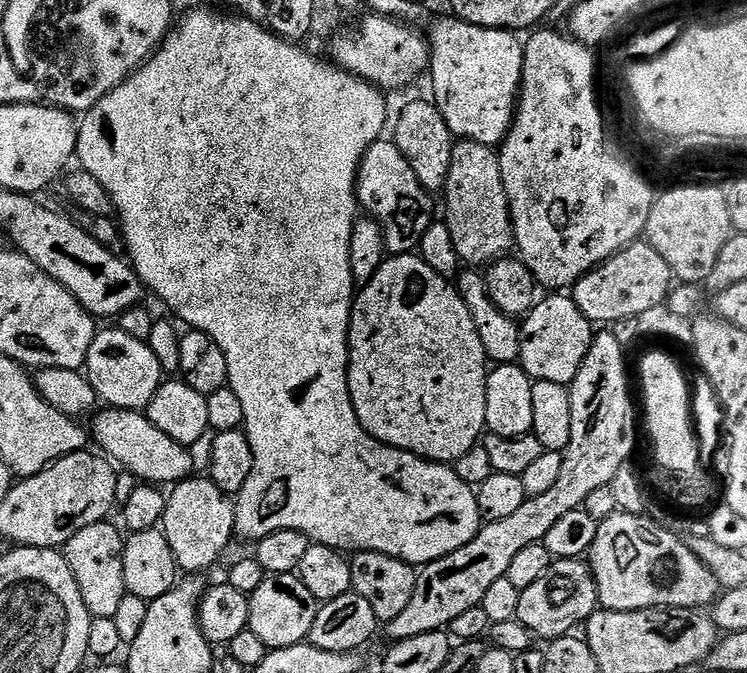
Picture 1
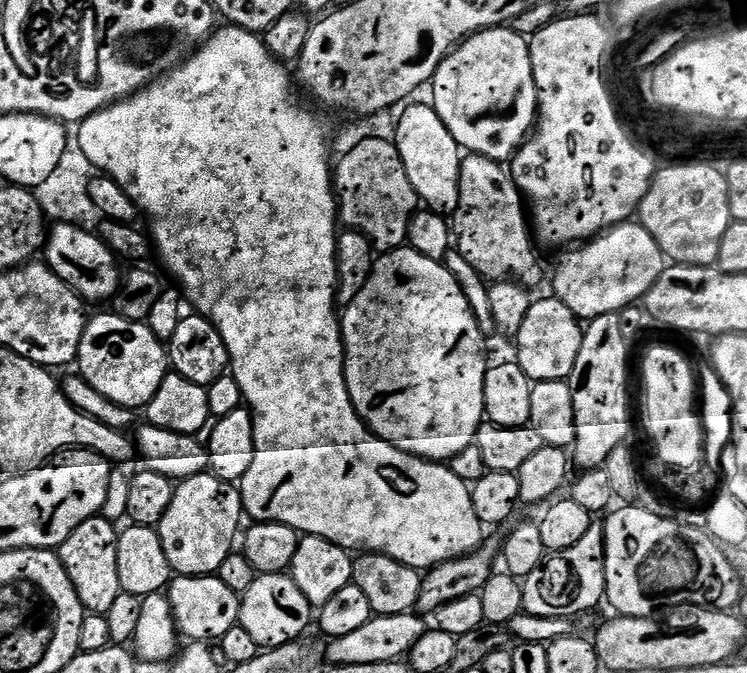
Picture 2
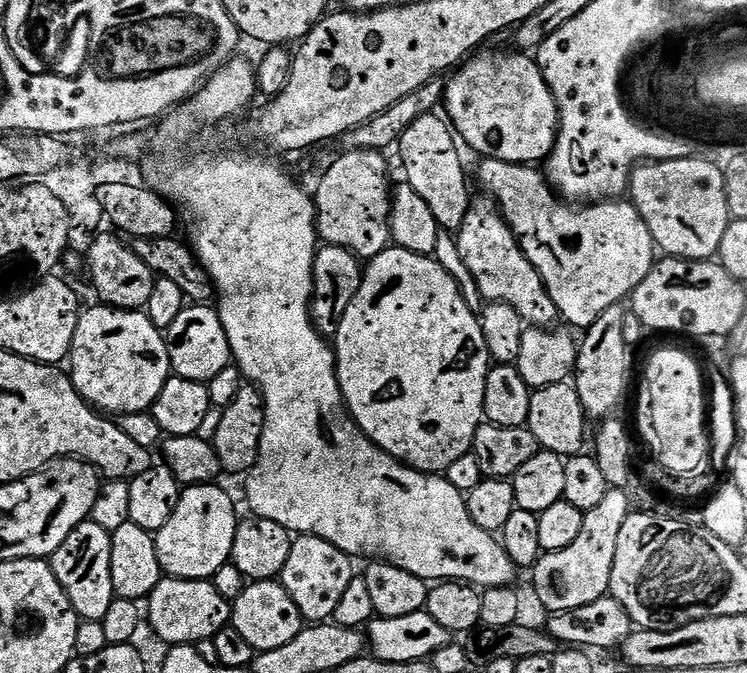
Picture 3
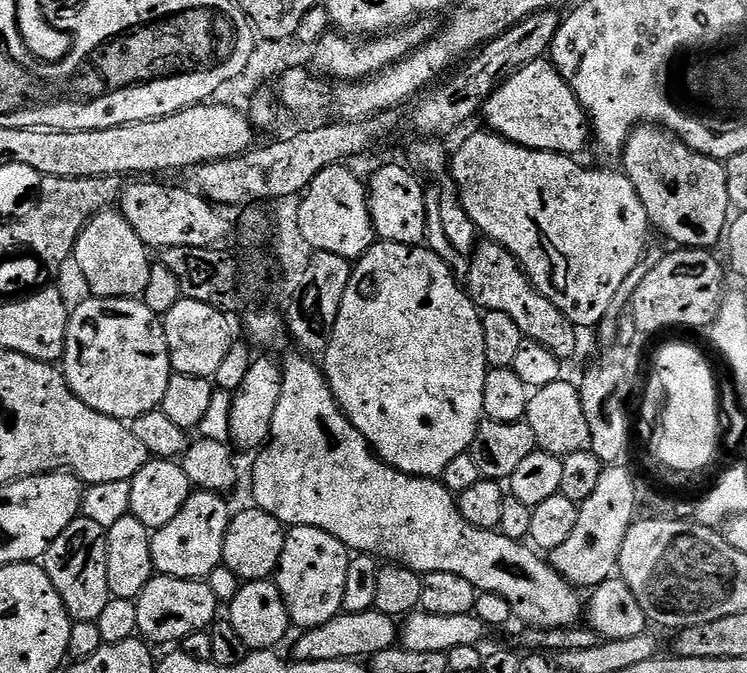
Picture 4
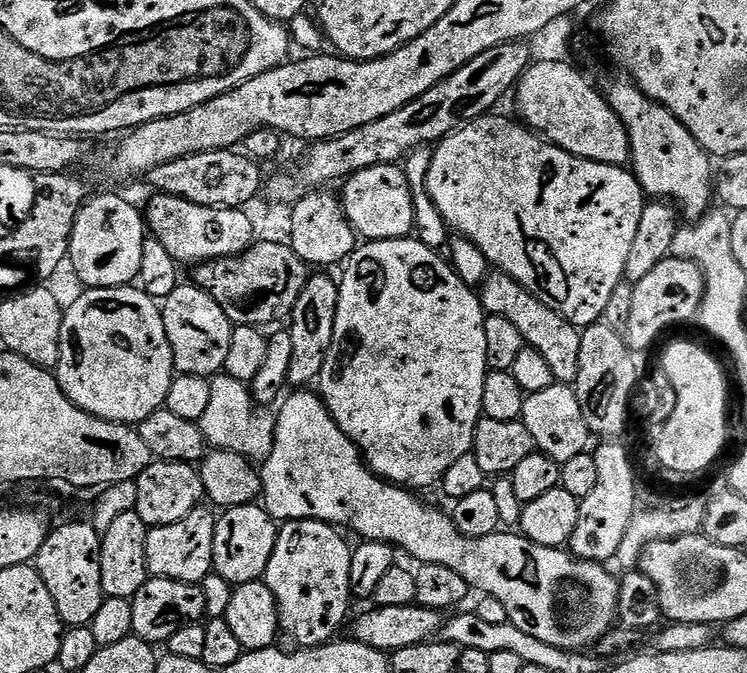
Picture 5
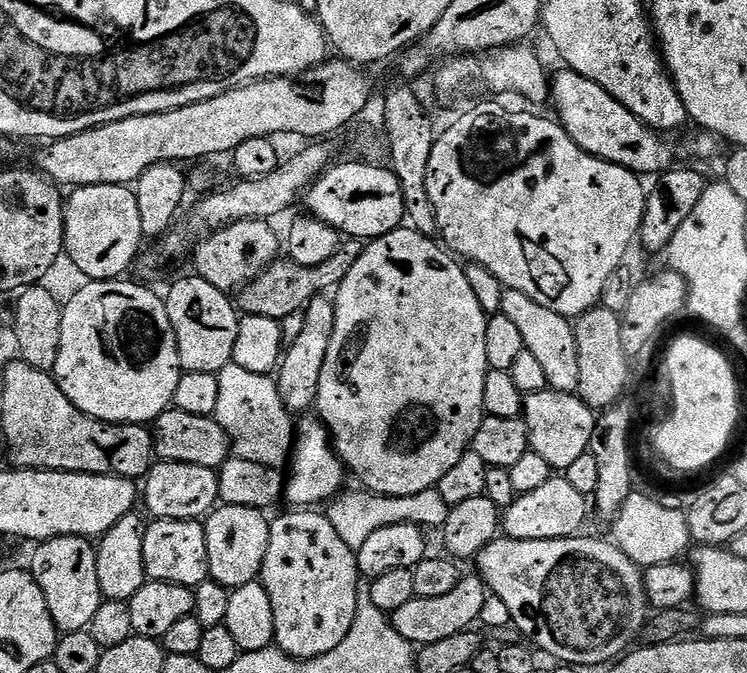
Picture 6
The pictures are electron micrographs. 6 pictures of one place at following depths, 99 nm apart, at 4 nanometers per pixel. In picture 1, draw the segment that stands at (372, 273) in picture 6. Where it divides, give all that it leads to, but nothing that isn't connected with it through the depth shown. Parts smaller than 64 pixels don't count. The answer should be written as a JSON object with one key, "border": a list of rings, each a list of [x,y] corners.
{"border":[[[419,255],[392,256],[385,259],[384,265],[374,274],[369,284],[363,285],[355,293],[352,301],[352,321],[348,331],[348,389],[354,410],[358,414],[360,424],[366,431],[388,444],[392,448],[401,448],[403,452],[412,452],[423,460],[430,460],[437,464],[451,465],[466,450],[477,447],[486,432],[486,382],[490,371],[490,361],[484,347],[482,338],[478,338],[478,330],[474,326],[474,318],[470,318],[470,310],[466,310],[466,302],[460,297],[459,291],[452,288],[445,277],[439,276],[425,260]]]}

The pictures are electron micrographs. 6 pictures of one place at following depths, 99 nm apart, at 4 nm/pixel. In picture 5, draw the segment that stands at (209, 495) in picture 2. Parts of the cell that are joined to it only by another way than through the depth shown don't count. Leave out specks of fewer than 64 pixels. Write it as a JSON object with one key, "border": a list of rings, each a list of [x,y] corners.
{"border":[[[207,507],[195,508],[182,522],[170,526],[148,529],[146,538],[146,562],[152,576],[170,578],[187,584],[200,584],[206,577],[213,575],[214,534],[216,533],[215,515],[207,512]]]}

